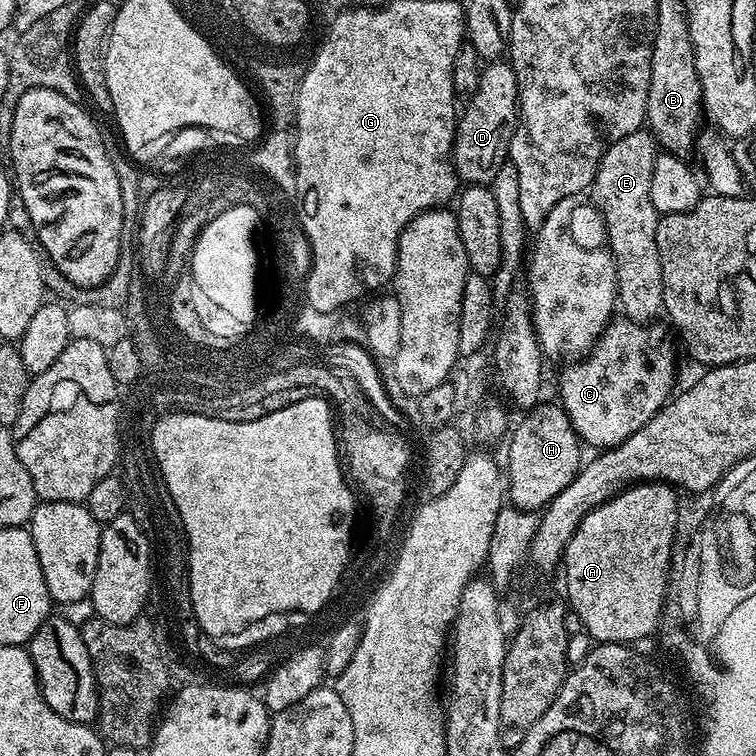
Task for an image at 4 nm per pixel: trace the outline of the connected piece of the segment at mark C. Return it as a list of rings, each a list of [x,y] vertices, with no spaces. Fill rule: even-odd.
[[[629,318],[613,319],[596,340],[592,351],[577,359],[560,376],[559,403],[569,416],[573,429],[585,445],[607,450],[637,432],[654,414],[669,403],[676,384],[676,348],[664,328],[652,328]]]

